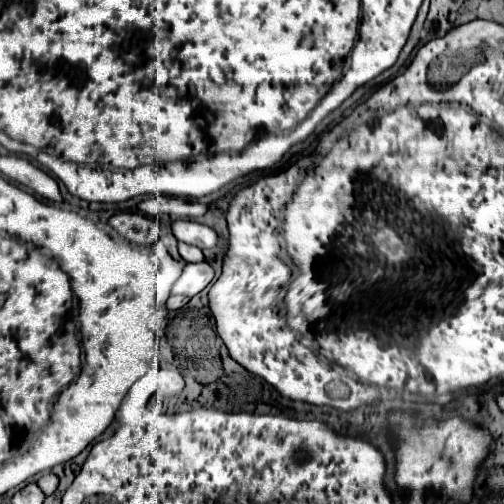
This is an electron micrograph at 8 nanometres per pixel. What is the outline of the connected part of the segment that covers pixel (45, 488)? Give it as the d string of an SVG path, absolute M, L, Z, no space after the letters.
M44 473L36 483L38 483L38 487L42 489L44 495L52 495L56 491L56 487L58 487L58 477L52 475L52 473Z

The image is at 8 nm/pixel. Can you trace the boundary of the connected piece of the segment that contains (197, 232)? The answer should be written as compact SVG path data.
M188 219L174 221L172 233L178 241L200 247L200 249L212 249L212 247L216 247L216 241L218 241L214 229L210 229L202 223L196 223L196 221L188 221Z

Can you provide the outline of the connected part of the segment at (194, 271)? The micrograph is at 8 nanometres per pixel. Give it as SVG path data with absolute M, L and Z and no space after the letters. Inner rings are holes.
M202 261L202 263L188 263L184 267L182 277L174 283L172 295L194 297L212 281L212 277L214 277L214 269L206 261Z

